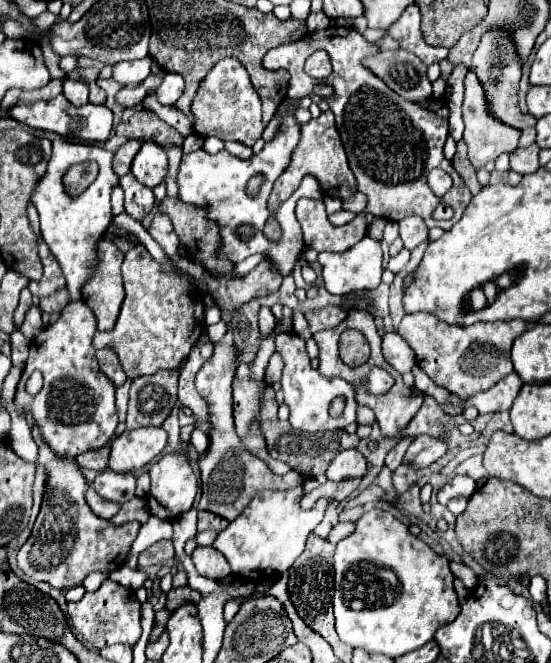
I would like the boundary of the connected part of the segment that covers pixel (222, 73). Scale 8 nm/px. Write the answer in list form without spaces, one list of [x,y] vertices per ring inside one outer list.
[[[225,57],[215,63],[215,67],[207,73],[205,81],[201,83],[201,89],[197,91],[191,111],[195,115],[195,131],[199,135],[215,135],[223,141],[241,141],[243,145],[253,145],[261,133],[261,101],[257,97],[257,91],[253,89],[249,75],[241,61],[233,57]]]

